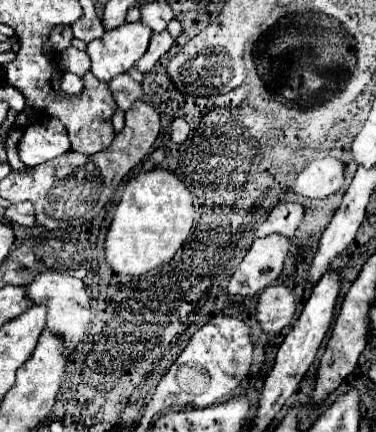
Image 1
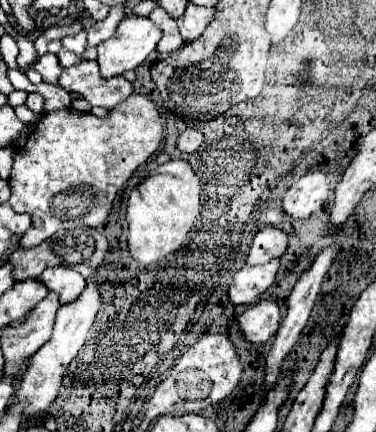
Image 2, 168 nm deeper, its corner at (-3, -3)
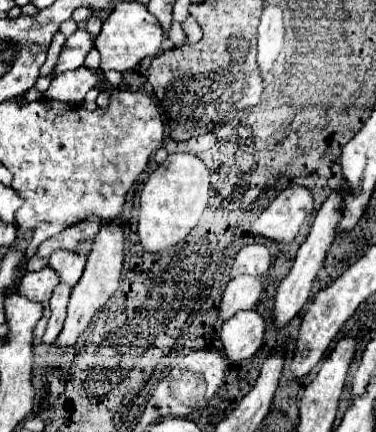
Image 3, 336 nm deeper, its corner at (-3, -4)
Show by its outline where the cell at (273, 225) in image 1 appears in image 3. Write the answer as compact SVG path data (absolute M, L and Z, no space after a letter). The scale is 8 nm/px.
M252 243L240 249L240 253L234 259L230 277L238 277L238 275L264 275L268 271L268 267L272 265L272 253L266 245L262 243Z

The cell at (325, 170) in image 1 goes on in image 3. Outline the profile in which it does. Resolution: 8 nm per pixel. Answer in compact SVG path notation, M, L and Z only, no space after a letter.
M290 185L252 223L250 233L272 241L292 241L312 211L312 191L302 185Z

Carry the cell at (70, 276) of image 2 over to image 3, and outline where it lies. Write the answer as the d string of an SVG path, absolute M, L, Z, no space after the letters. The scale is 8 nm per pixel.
M54 251L50 257L50 267L56 271L60 281L72 287L80 281L84 265L86 265L86 257L76 255L72 251Z

